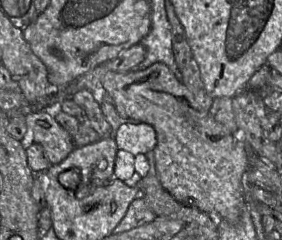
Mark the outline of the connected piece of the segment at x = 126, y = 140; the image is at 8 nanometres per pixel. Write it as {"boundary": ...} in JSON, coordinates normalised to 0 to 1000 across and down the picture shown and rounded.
{"boundary":[[[443,508],[404,550],[418,625],[475,646],[518,646],[553,600],[553,554],[521,517],[489,508]]]}

